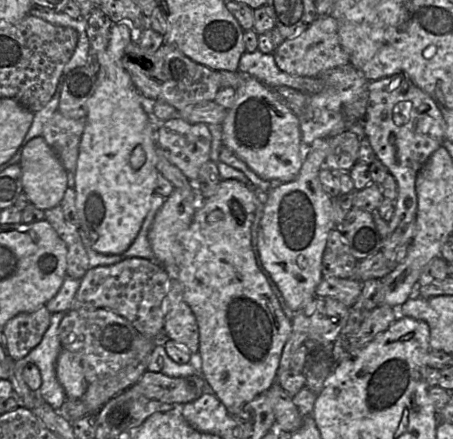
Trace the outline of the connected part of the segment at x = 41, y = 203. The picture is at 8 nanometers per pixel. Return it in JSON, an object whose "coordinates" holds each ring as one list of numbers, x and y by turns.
{"coordinates":[[42,136,28,141,18,163,22,170,23,192,38,209,60,205,67,189,67,171]]}

